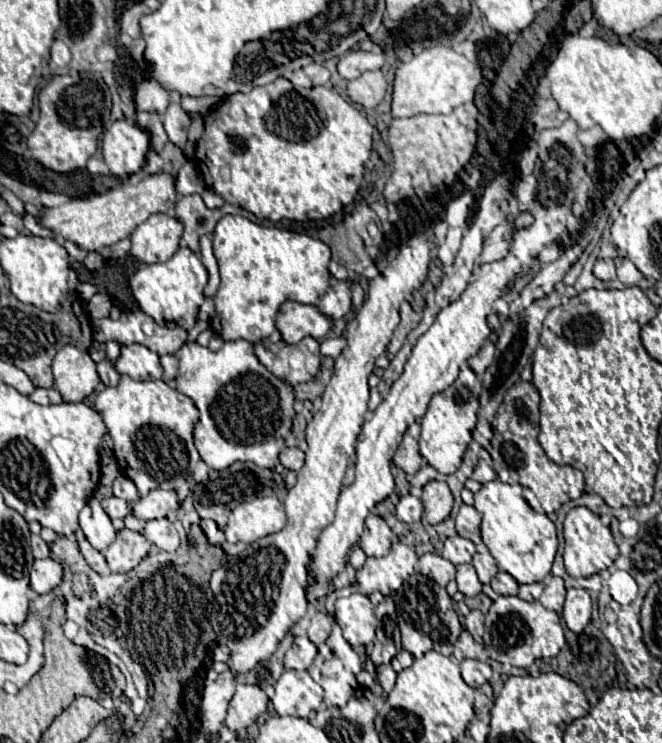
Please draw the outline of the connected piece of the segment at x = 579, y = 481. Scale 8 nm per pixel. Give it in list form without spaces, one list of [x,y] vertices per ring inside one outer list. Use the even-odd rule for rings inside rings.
[[[518,382],[514,388],[508,390],[498,416],[506,420],[506,428],[498,444],[500,458],[494,458],[494,470],[502,482],[508,484],[520,482],[522,486],[530,488],[540,500],[546,514],[552,514],[564,502],[580,498],[584,494],[584,476],[580,470],[572,466],[560,466],[544,454],[538,442],[538,416],[540,416],[538,404],[540,404],[540,396],[532,382]]]

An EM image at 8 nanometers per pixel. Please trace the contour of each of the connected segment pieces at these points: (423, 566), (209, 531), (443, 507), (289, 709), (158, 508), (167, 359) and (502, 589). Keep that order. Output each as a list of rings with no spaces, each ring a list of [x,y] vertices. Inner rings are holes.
[[[424,554],[418,562],[418,570],[420,574],[424,574],[426,578],[434,580],[440,586],[446,586],[450,580],[454,580],[454,572],[456,572],[454,564],[438,554]]]
[[[204,520],[200,521],[200,526],[208,536],[208,540],[210,540],[210,544],[214,544],[214,546],[222,546],[224,542],[226,542],[226,538],[224,538],[224,534],[222,534],[222,530],[218,528],[217,524],[213,520]],[[209,524],[213,524],[213,526],[209,526]]]
[[[432,480],[432,482],[424,484],[422,504],[424,504],[426,520],[430,524],[438,524],[444,518],[448,518],[448,514],[452,510],[452,504],[454,504],[454,498],[452,498],[452,492],[450,492],[448,484],[442,482],[442,480]]]
[[[284,670],[274,690],[272,704],[280,716],[308,718],[322,704],[322,688],[306,670]]]
[[[150,490],[146,496],[134,502],[132,516],[138,520],[156,520],[164,518],[168,510],[178,506],[178,496],[174,490]]]
[[[166,354],[166,356],[160,356],[160,364],[162,364],[162,370],[164,370],[164,380],[172,380],[176,378],[176,372],[178,372],[178,364],[176,364],[176,358]]]
[[[498,572],[490,586],[494,588],[496,594],[504,594],[504,596],[516,596],[518,594],[518,582],[508,574],[508,572]]]

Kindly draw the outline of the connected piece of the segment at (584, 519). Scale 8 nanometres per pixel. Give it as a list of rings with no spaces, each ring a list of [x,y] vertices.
[[[576,506],[566,514],[564,520],[564,566],[572,578],[588,578],[606,570],[614,564],[618,556],[618,546],[610,534],[610,528],[600,522],[600,518],[584,506]]]

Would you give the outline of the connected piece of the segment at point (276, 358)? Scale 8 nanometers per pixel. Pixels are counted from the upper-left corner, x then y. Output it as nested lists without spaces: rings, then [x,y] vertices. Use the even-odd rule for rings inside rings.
[[[304,338],[292,346],[284,346],[282,342],[270,344],[266,346],[266,350],[260,350],[260,360],[284,382],[298,386],[316,378],[316,374],[320,372],[322,356],[318,342],[314,338]]]

